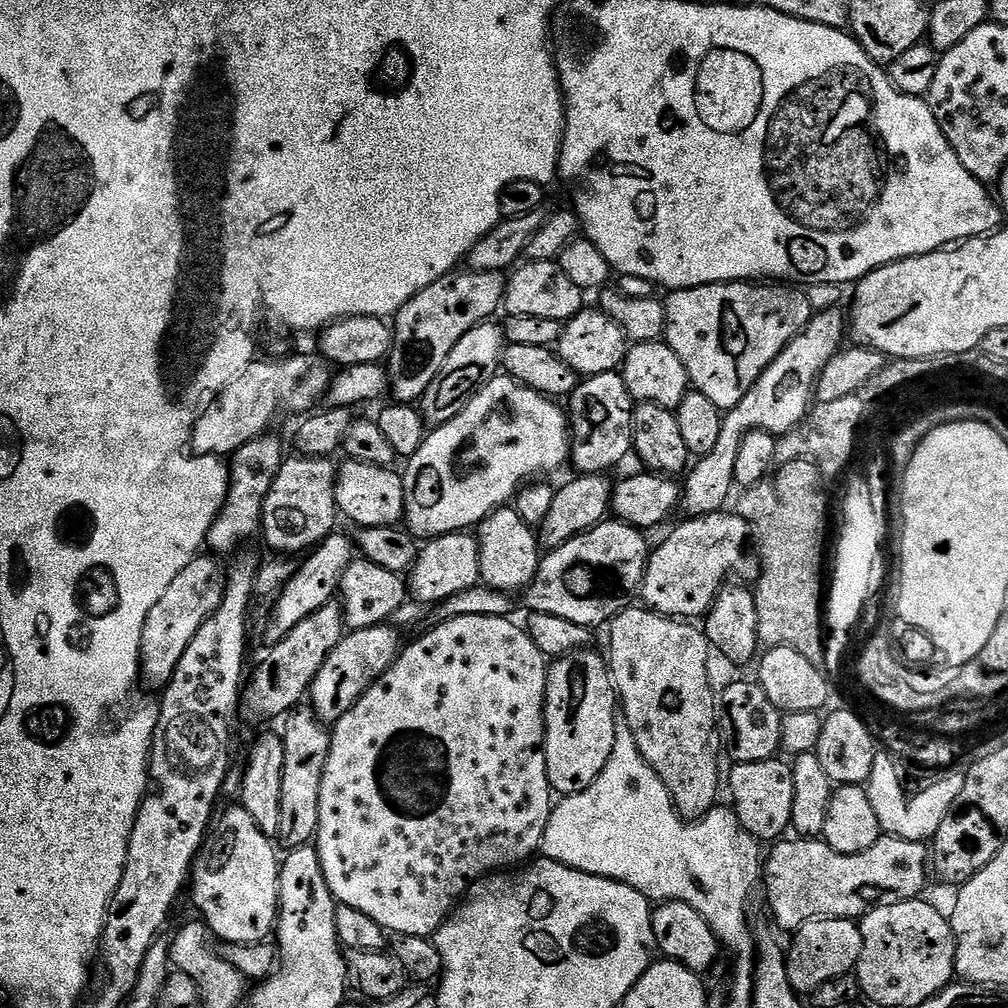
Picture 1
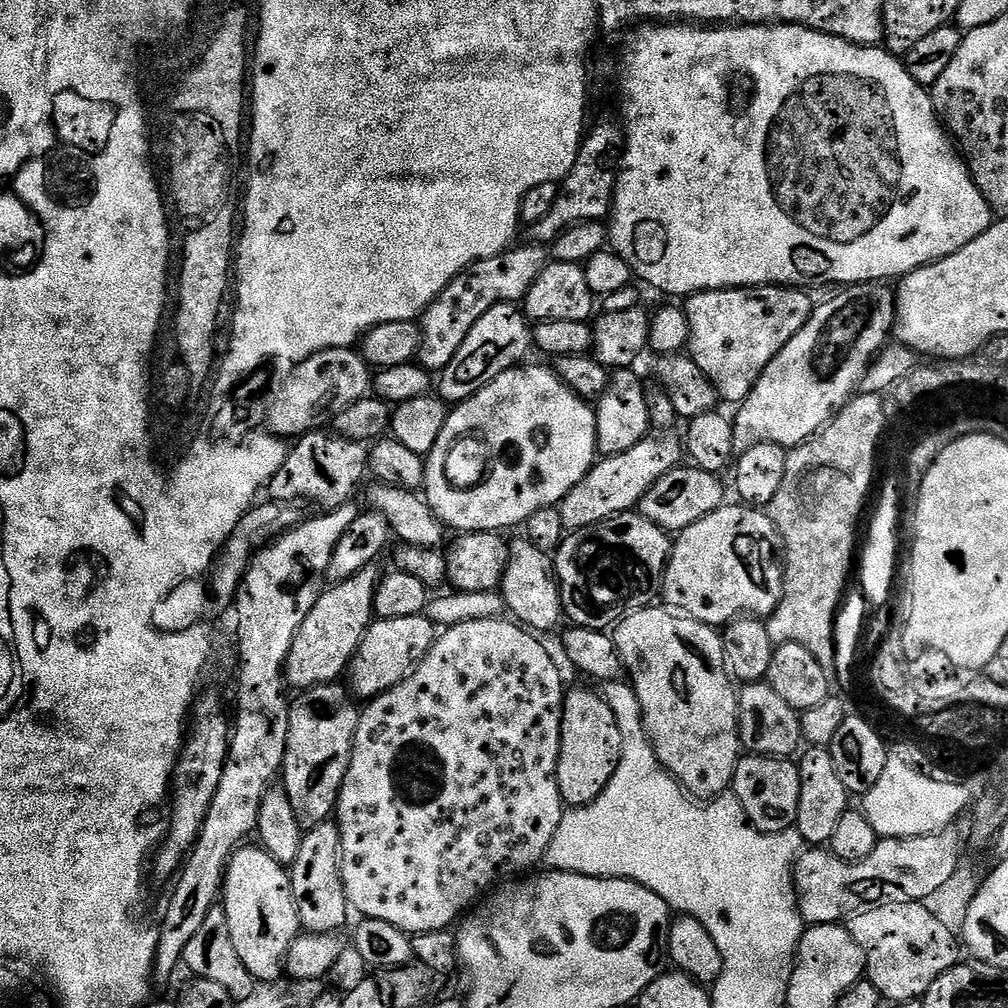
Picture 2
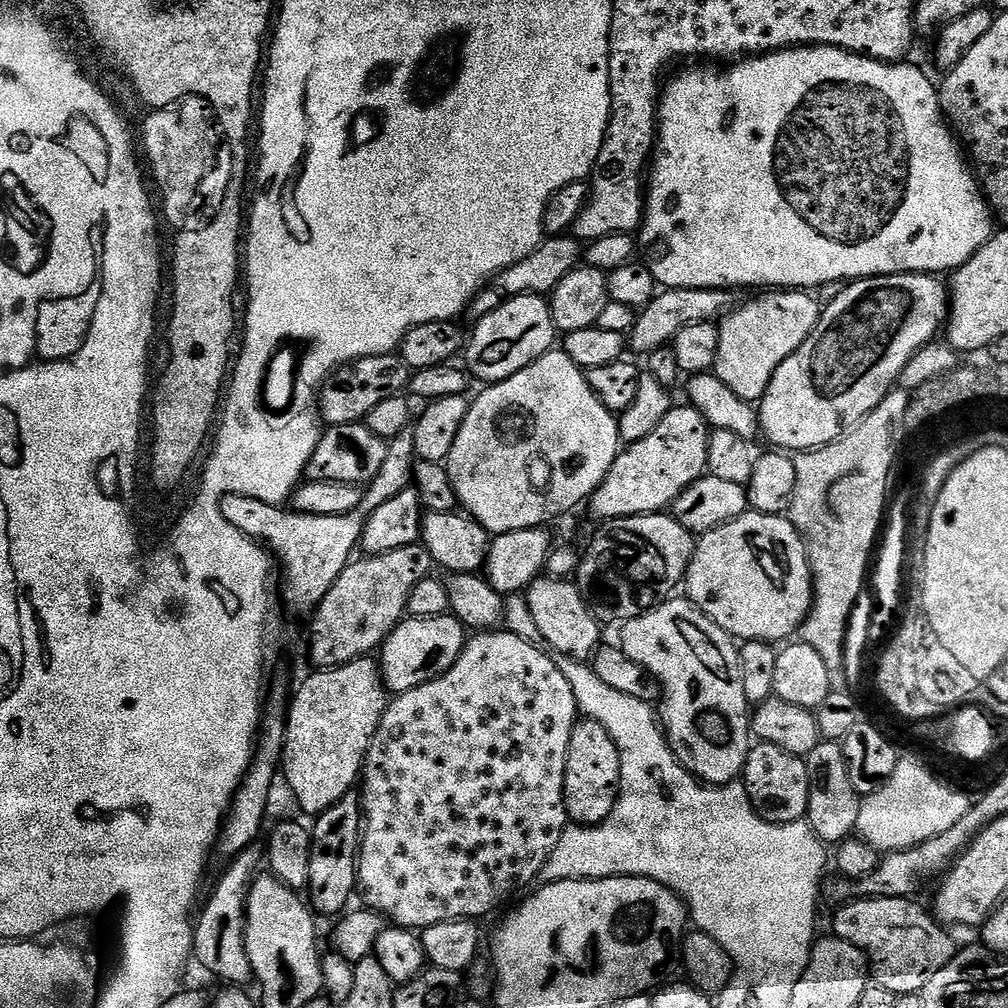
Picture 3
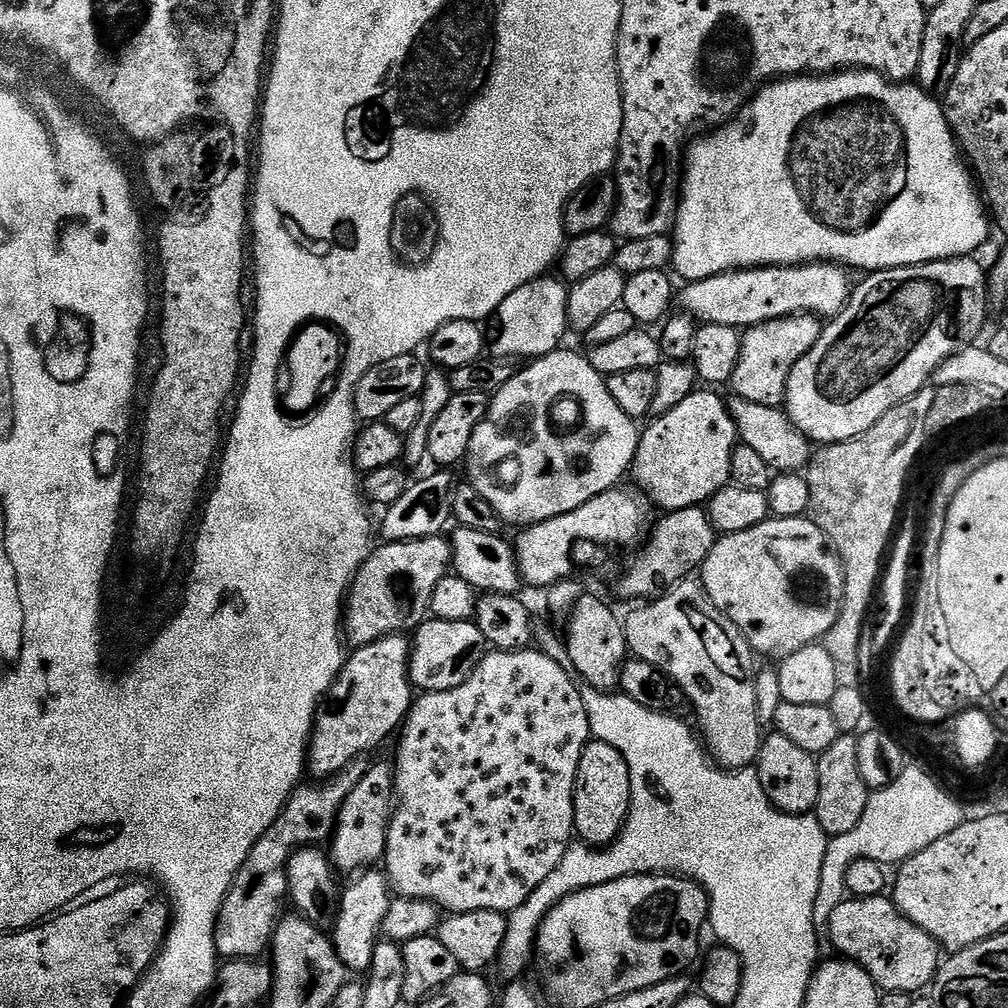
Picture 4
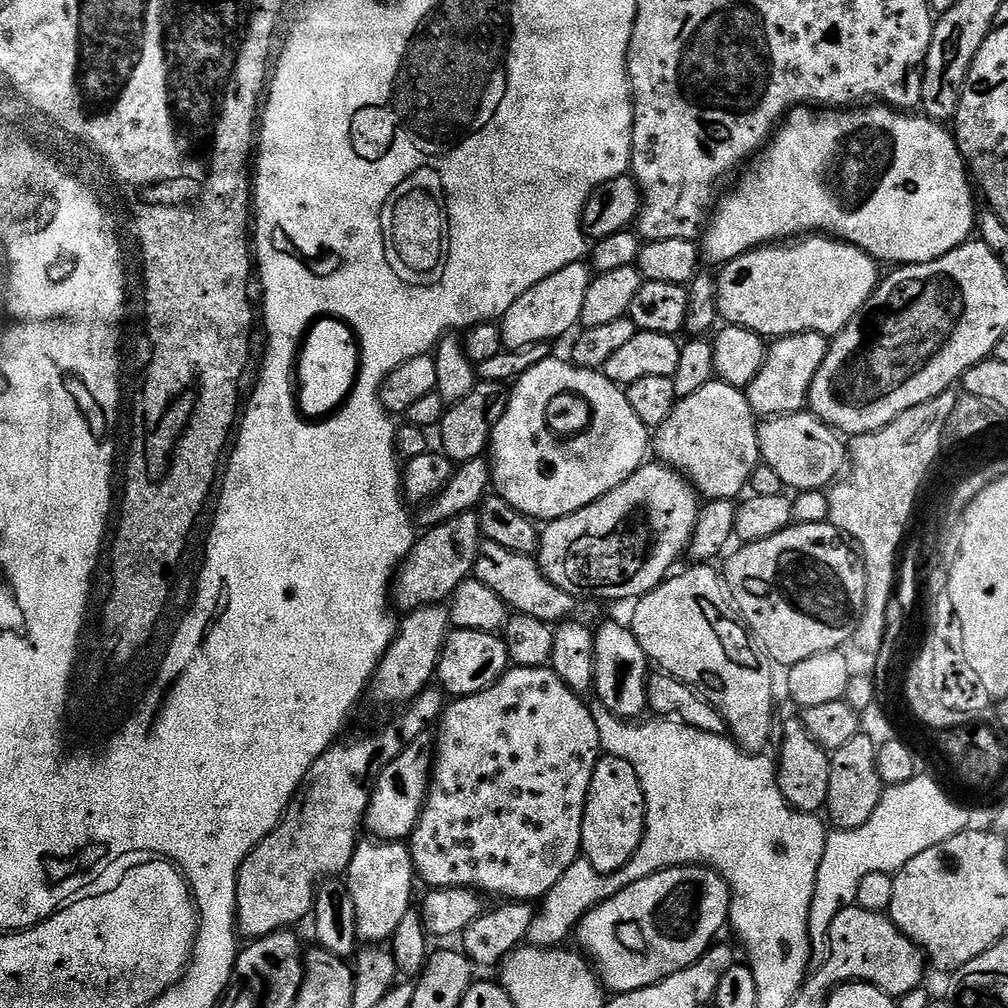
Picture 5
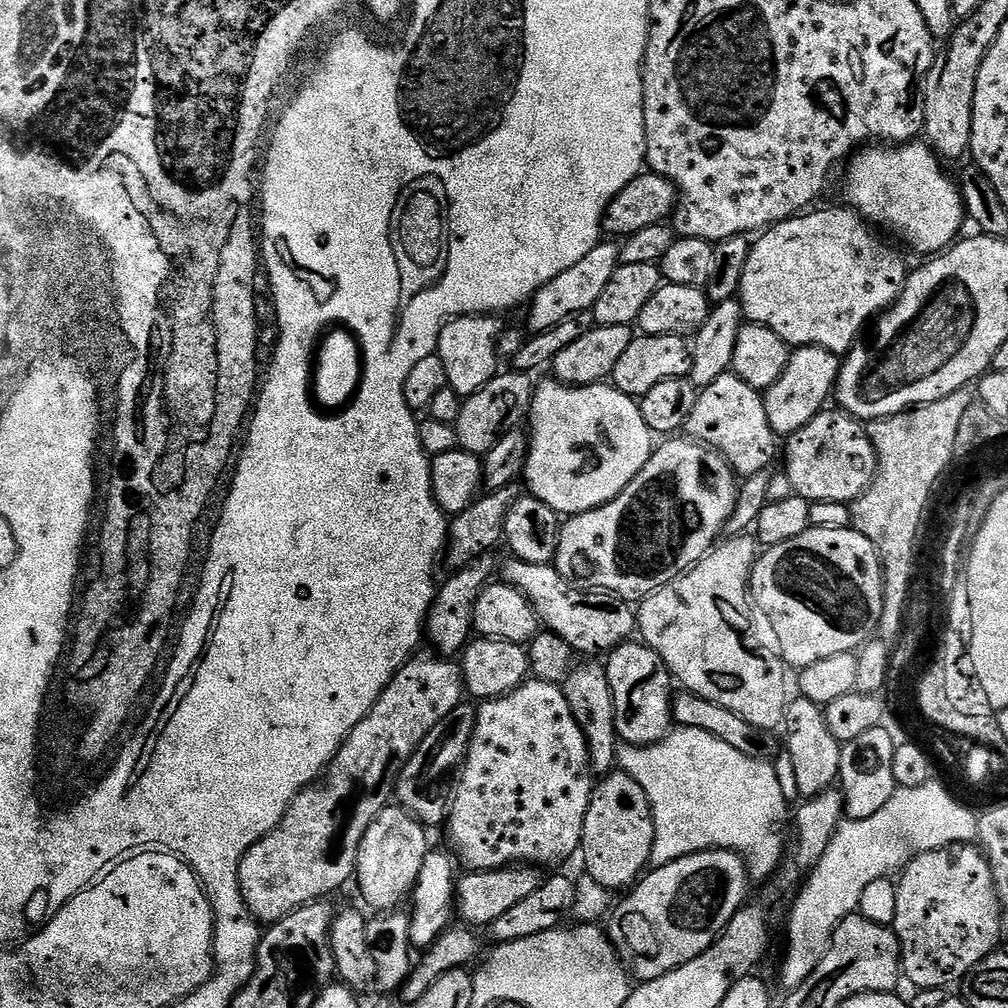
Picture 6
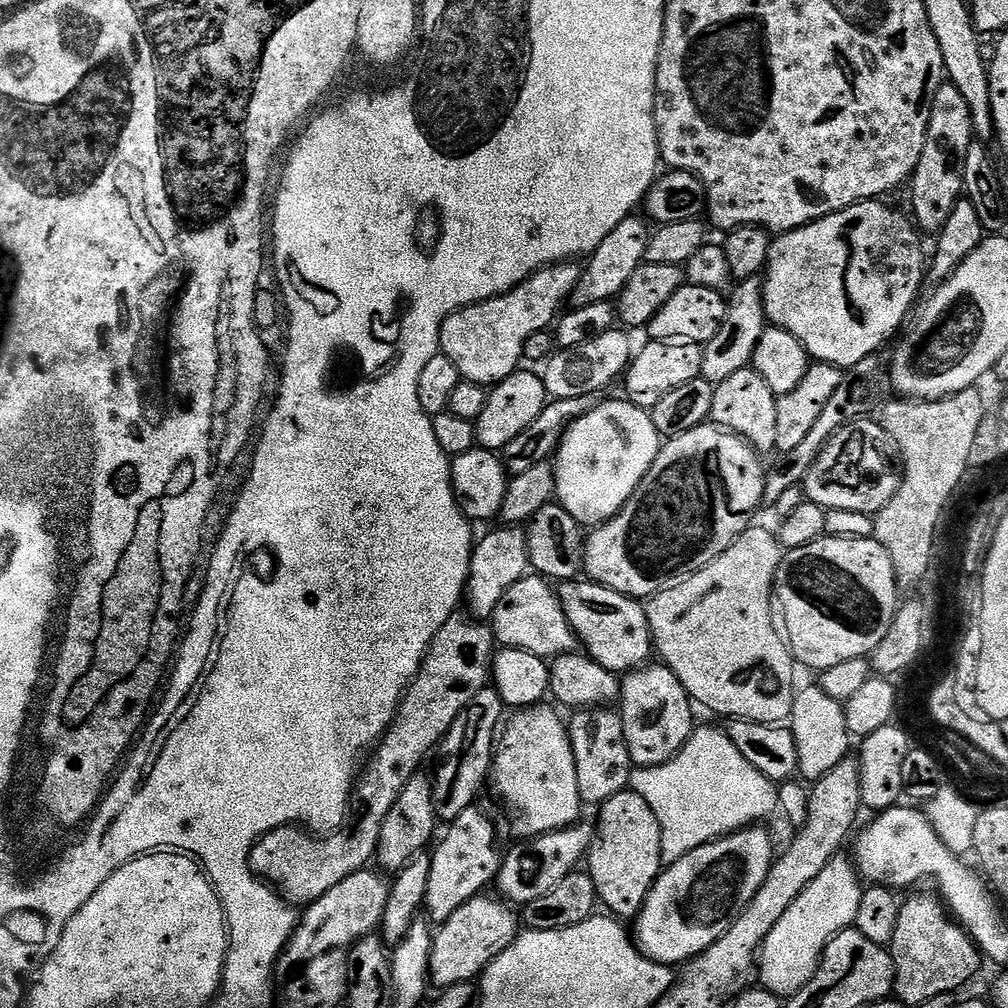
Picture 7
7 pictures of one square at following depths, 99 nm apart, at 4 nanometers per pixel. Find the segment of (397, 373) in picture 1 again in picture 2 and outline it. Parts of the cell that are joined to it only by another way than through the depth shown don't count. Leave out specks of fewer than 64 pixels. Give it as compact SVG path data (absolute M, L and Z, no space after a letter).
M531 242L525 243L525 245L525 248L516 246L494 258L479 260L477 264L470 265L468 271L463 272L455 280L451 280L446 286L446 290L442 290L442 294L424 311L422 317L422 343L418 360L427 372L440 374L443 371L447 364L451 362L451 359L454 358L454 354L458 353L458 348L462 346L462 342L466 340L470 330L473 330L475 323L491 307L505 302L523 301L525 294L530 290L530 286L534 286L536 279L541 276L550 263L550 252L545 245Z

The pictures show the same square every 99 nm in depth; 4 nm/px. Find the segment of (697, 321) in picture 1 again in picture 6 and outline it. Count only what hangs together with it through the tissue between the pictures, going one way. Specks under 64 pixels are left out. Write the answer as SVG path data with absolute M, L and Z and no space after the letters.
M818 346L796 348L789 355L788 365L782 372L782 378L763 393L766 418L770 418L772 433L776 437L793 436L818 413L825 411L827 404L824 403L833 395L836 379L840 377L841 363L841 357L837 353Z

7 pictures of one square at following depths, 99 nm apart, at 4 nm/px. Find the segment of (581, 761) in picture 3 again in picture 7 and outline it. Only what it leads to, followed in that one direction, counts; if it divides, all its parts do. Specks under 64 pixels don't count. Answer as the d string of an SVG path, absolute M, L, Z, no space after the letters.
M631 790L614 794L612 798L599 805L598 812L600 812L600 821L595 821L594 824L592 848L586 857L586 871L593 878L599 903L603 906L605 904L609 908L607 911L613 917L634 918L647 902L656 879L659 878L665 867L662 858L662 830L658 826L658 818L654 814L654 810L650 810L650 802L646 802L646 798L642 798L642 794Z

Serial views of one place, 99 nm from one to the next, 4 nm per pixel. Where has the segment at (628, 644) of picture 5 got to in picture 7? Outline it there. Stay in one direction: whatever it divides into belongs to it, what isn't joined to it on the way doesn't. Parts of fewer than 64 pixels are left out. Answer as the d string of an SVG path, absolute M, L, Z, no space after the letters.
M652 662L627 673L620 685L618 713L625 727L626 744L633 765L653 768L677 756L694 731L692 708L692 697L663 663Z

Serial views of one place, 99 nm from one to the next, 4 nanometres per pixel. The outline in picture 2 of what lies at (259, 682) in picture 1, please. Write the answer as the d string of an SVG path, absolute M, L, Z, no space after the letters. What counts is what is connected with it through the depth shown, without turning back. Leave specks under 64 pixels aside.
M376 566L363 568L357 576L333 583L320 593L314 610L306 614L306 622L302 622L284 663L284 678L289 689L316 688L319 684L339 681L347 673L348 665L374 619L376 590L382 579L378 569Z

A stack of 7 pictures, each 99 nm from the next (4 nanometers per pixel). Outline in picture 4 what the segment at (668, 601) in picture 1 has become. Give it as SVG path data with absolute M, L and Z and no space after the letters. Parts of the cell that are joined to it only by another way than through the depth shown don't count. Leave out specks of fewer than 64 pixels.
M795 516L794 518L769 518L750 530L741 532L729 532L721 535L716 541L714 550L706 558L703 568L698 573L699 583L704 585L704 593L710 598L710 602L721 614L730 621L738 630L744 633L753 653L769 656L773 662L785 660L790 654L802 650L808 644L823 641L824 636L838 622L838 614L844 605L844 562L836 555L831 544L828 543L828 535L822 531L811 518Z

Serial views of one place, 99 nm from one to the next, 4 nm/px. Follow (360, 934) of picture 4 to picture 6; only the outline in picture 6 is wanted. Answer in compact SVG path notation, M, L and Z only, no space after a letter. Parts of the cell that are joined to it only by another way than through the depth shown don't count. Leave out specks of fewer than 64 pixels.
M389 806L384 808L378 814L378 818L374 818L374 822L370 822L370 826L366 830L366 838L362 838L362 846L358 854L358 862L356 863L355 883L360 883L360 892L364 895L364 900L370 907L376 908L372 910L396 910L401 907L400 904L409 899L412 890L418 882L418 874L422 874L422 862L426 862L430 851L428 845L429 829L425 828L407 808L399 806Z

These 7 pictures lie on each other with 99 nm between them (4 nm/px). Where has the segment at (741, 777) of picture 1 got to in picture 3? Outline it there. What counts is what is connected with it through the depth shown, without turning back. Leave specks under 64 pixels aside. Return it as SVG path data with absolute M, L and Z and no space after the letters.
M753 743L744 763L742 783L754 810L767 824L789 824L805 819L810 802L810 774L807 759L786 754L780 746Z

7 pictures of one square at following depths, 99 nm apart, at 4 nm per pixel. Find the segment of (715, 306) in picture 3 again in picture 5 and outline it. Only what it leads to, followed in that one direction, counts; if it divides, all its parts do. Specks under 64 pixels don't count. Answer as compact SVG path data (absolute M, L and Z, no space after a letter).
M809 234L791 242L773 242L752 248L746 254L729 260L719 271L716 282L716 301L719 319L725 325L745 328L765 338L793 336L803 332L817 332L834 338L861 312L882 279L881 265L869 252L823 234Z

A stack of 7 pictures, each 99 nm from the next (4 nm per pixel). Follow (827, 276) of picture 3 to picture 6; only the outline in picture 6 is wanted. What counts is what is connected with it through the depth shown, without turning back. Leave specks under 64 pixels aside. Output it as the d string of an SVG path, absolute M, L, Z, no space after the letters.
M924 142L861 147L846 168L847 203L865 221L897 232L910 247L932 252L928 254L943 253L961 235L964 220L966 224L964 197L943 167L940 157Z

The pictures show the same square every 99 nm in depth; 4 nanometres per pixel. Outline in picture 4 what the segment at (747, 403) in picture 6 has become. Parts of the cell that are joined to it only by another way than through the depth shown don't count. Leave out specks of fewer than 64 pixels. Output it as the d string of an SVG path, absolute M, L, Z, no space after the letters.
M703 390L691 392L691 394L686 398L686 402L678 402L678 406L674 406L674 410L670 410L666 414L655 417L655 419L651 421L653 424L650 425L648 429L646 427L643 429L640 441L638 442L638 450L634 454L634 462L630 469L630 480L633 480L633 482L637 484L635 487L639 489L639 491L643 493L643 495L647 497L655 507L657 504L658 507L664 508L663 511L665 513L677 512L683 508L694 508L707 505L712 496L718 494L718 492L723 488L729 487L730 481L732 480L732 461L735 457L736 446L738 443L736 423L732 417L732 411L728 408L725 397L720 397L719 394L716 393L719 391L716 390L704 391L708 392L703 392Z

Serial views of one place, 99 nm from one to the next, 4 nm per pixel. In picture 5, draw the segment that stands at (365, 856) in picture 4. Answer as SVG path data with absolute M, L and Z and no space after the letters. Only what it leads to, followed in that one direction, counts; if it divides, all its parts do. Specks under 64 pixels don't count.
M427 735L419 736L414 742L410 742L382 770L382 774L376 780L376 787L372 790L372 797L368 803L368 809L364 815L363 827L368 828L377 840L407 841L411 837L416 823L420 821L420 815L424 804L428 800L428 785L432 779L433 753L430 751L430 740Z

